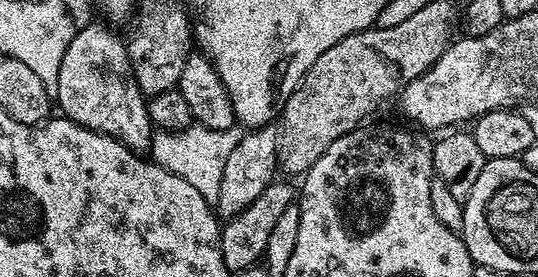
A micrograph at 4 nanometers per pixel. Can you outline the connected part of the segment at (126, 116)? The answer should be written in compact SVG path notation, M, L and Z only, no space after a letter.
M88 25L77 28L70 39L70 47L66 47L66 55L62 55L62 68L58 71L58 87L54 91L54 101L59 112L87 129L110 135L118 139L133 151L148 151L152 148L154 126L148 114L148 103L144 92L134 79L134 71L130 67L127 44L112 29L104 25Z

